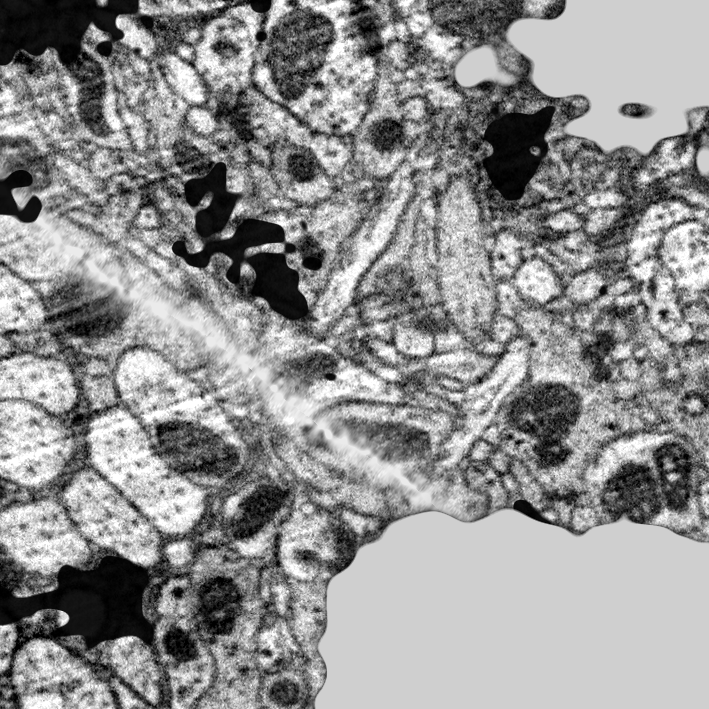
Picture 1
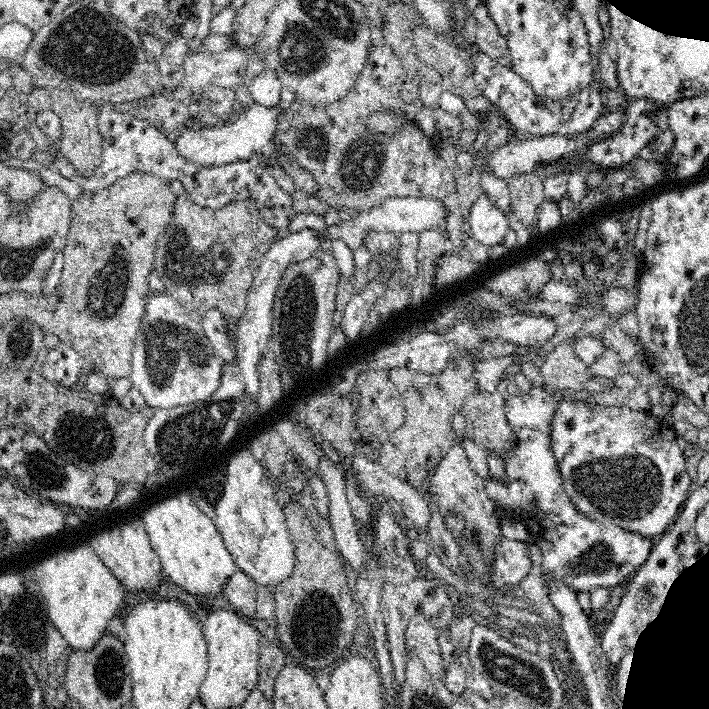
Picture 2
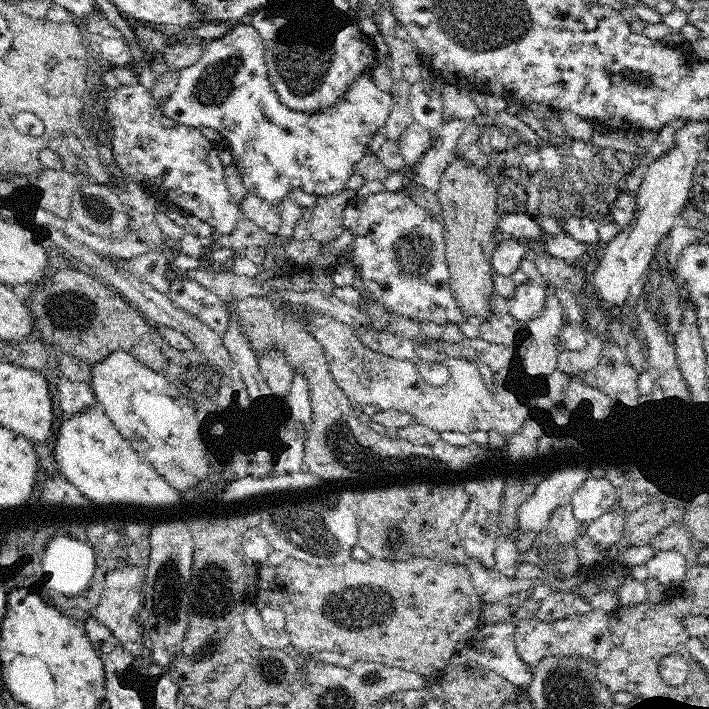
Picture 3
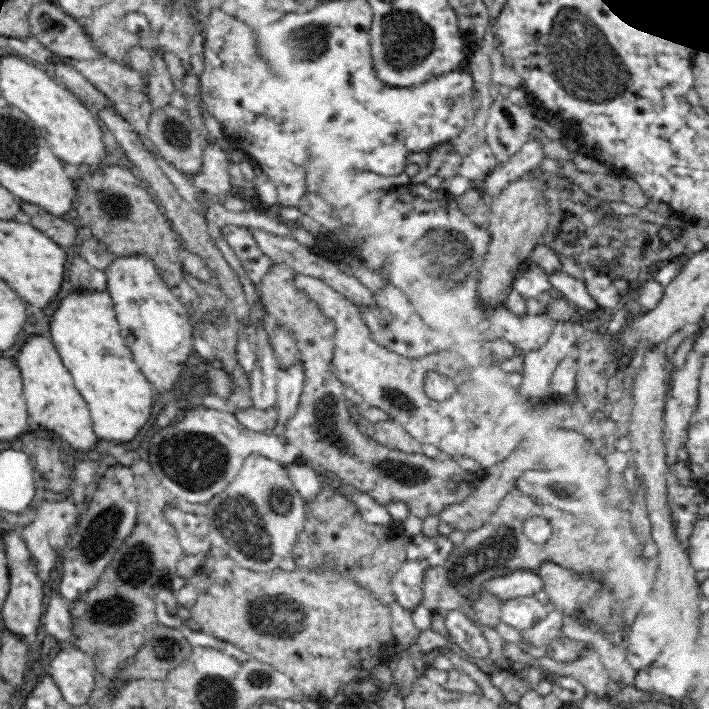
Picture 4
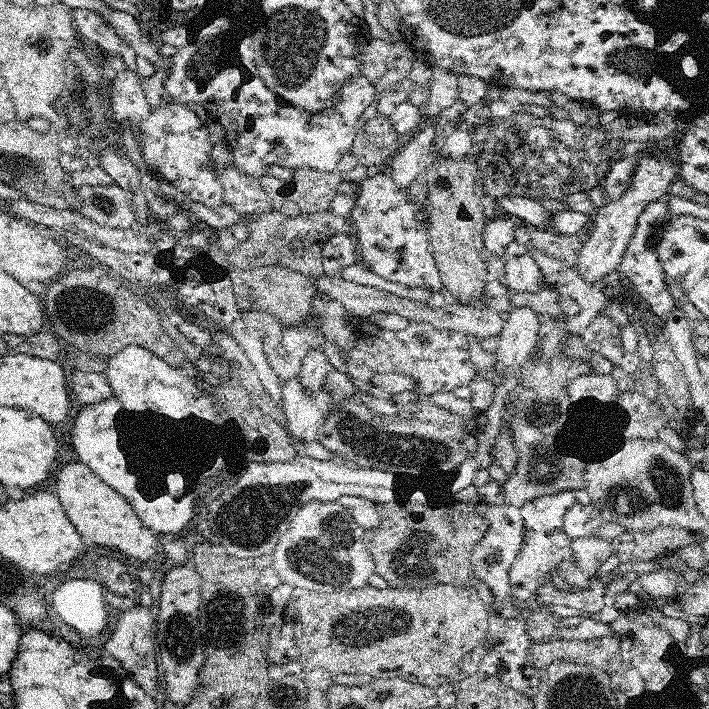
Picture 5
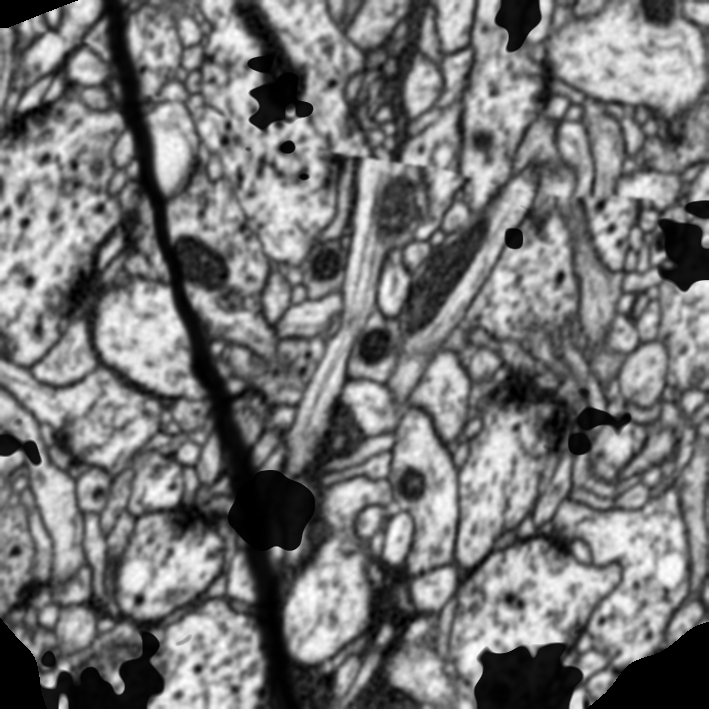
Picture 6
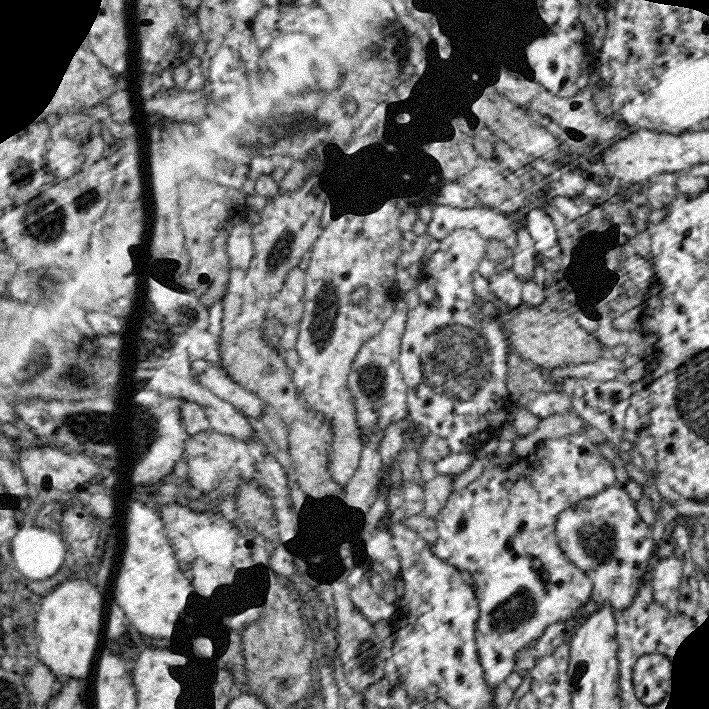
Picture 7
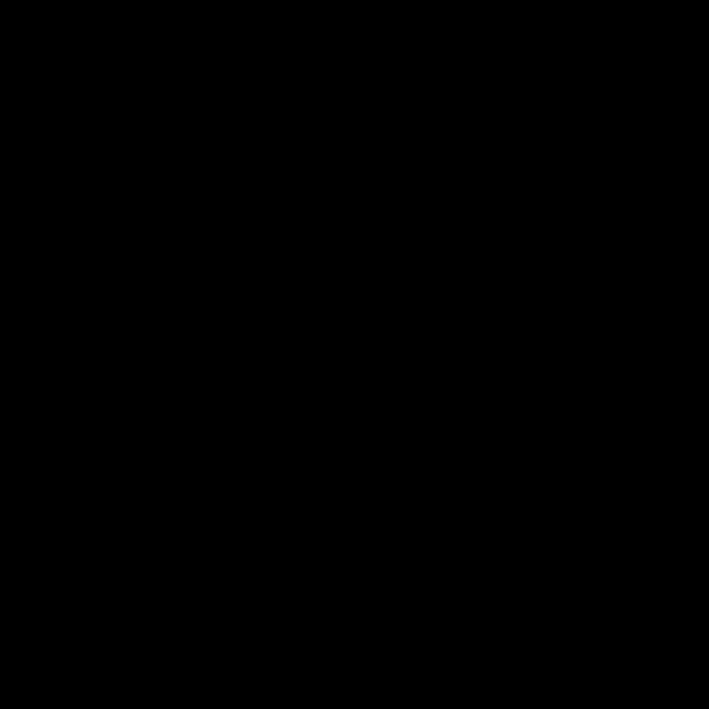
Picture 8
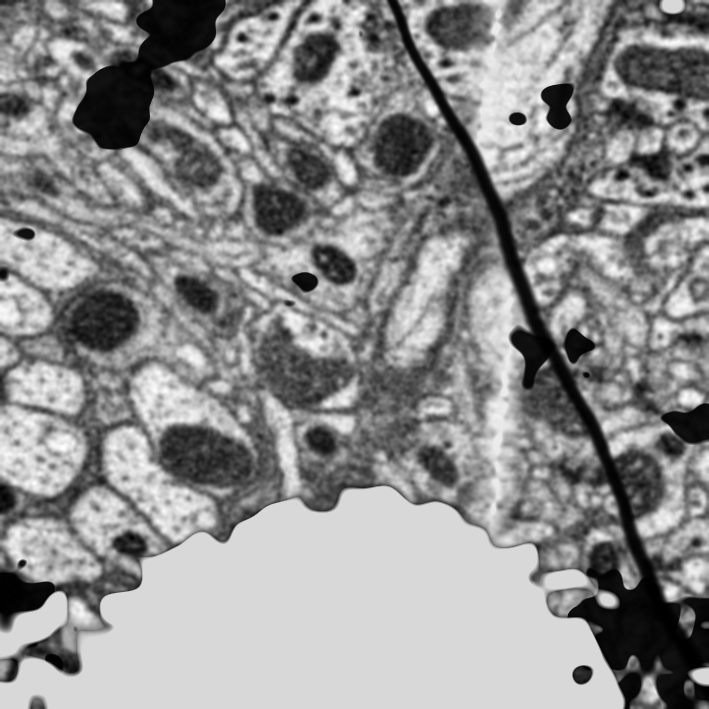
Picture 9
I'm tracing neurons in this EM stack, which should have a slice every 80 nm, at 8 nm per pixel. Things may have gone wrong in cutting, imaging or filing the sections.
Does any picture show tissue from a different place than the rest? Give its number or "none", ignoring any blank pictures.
6

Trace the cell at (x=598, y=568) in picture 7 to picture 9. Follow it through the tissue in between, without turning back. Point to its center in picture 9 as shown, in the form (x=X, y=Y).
(x=338, y=64)

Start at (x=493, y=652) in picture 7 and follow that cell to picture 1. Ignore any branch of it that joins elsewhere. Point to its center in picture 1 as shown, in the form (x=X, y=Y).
(x=225, y=54)

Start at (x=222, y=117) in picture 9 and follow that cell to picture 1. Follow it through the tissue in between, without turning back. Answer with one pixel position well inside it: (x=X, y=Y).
(x=183, y=77)

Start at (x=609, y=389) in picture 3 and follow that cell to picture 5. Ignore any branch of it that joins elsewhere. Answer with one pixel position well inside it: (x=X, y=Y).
(x=603, y=337)

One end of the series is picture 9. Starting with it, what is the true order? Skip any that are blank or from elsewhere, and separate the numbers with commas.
9, 1, 2, 5, 3, 4, 7

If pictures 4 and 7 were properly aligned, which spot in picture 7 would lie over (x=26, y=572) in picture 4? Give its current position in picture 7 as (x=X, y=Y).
(x=0, y=452)

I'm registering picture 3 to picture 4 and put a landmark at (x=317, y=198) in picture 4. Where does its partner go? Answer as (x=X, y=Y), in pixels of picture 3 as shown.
(x=256, y=226)

